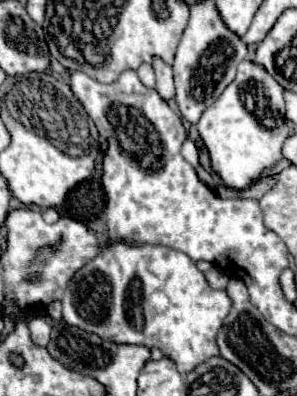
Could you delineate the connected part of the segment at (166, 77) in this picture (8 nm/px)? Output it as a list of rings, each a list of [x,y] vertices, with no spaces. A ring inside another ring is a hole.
[[[155,59],[153,69],[155,69],[155,75],[157,75],[157,93],[165,101],[173,101],[175,87],[173,87],[173,71],[171,71],[171,67],[165,65],[161,59]]]

